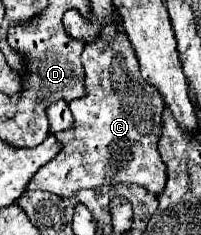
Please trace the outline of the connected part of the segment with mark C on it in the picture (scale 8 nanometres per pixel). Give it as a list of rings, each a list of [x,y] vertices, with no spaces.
[[[103,26],[103,38],[93,44],[87,44],[83,54],[85,68],[85,96],[71,100],[69,108],[73,112],[75,124],[67,132],[57,132],[55,138],[61,142],[59,154],[47,162],[33,176],[29,188],[31,190],[47,190],[63,198],[71,198],[75,192],[83,188],[97,188],[107,184],[137,184],[159,196],[165,190],[165,164],[157,152],[157,142],[163,128],[163,98],[151,84],[141,80],[139,64],[135,60],[135,50],[131,48],[127,34],[119,30],[119,26]]]

